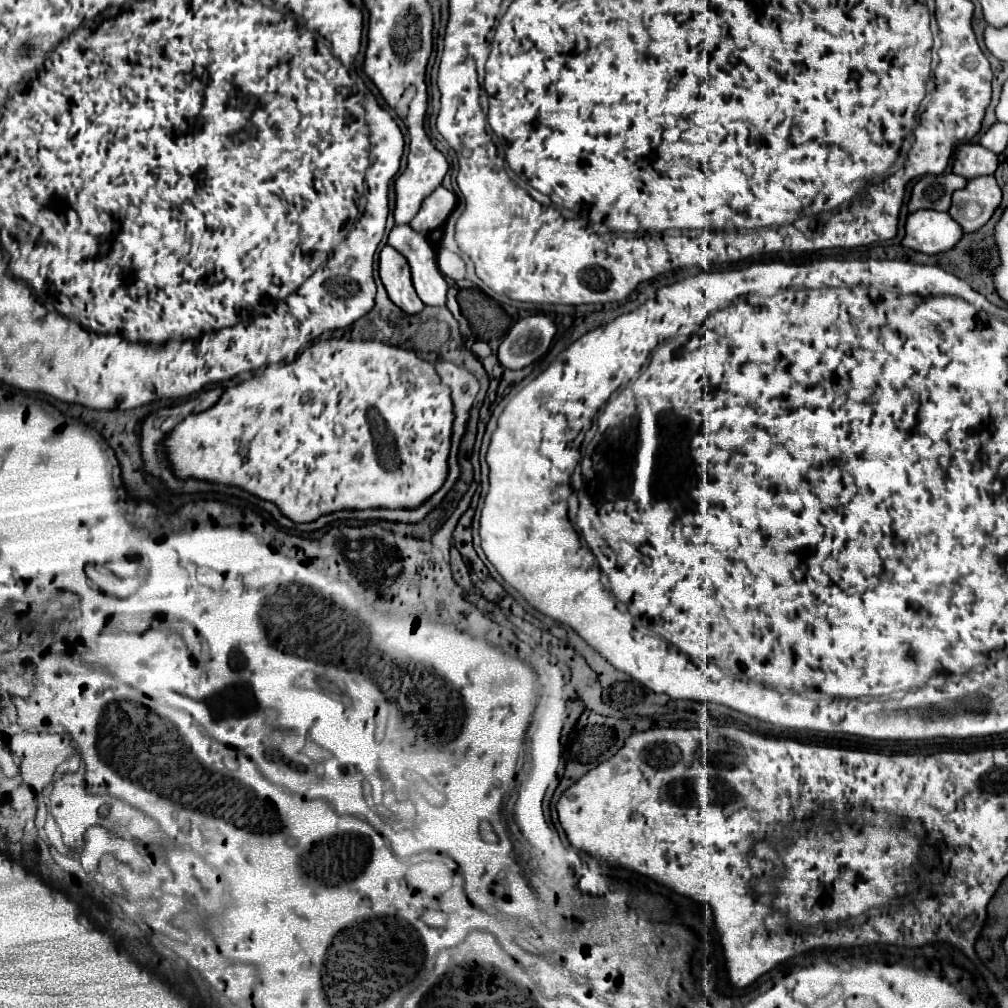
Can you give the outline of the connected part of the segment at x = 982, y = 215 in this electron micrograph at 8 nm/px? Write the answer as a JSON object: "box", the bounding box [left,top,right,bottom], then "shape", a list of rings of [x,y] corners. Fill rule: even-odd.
{"box":[948,176,1002,232],"shape":[[[994,176],[972,178],[966,188],[954,192],[948,214],[962,226],[962,232],[976,232],[994,216],[1000,202],[1002,192]]]}

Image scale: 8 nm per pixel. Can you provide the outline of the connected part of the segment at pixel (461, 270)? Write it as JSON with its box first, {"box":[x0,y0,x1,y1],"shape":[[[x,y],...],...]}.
{"box":[438,250,466,280],"shape":[[[442,250],[438,254],[438,266],[440,266],[440,272],[452,280],[462,280],[466,276],[466,266],[464,266],[464,260],[454,254],[454,252],[448,252],[448,250]]]}

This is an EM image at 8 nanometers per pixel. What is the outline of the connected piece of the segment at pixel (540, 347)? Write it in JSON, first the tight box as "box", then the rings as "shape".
{"box":[498,314,556,370],"shape":[[[544,314],[520,320],[498,348],[498,360],[504,368],[520,370],[540,360],[556,336],[556,324]]]}

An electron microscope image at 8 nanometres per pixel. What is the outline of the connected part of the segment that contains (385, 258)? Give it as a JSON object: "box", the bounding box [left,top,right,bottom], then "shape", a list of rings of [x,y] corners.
{"box":[378,246,424,314],"shape":[[[390,246],[382,248],[378,272],[380,272],[380,280],[382,280],[390,300],[398,308],[402,308],[404,312],[410,312],[410,314],[422,312],[424,304],[414,290],[410,264],[396,248],[390,248]]]}

